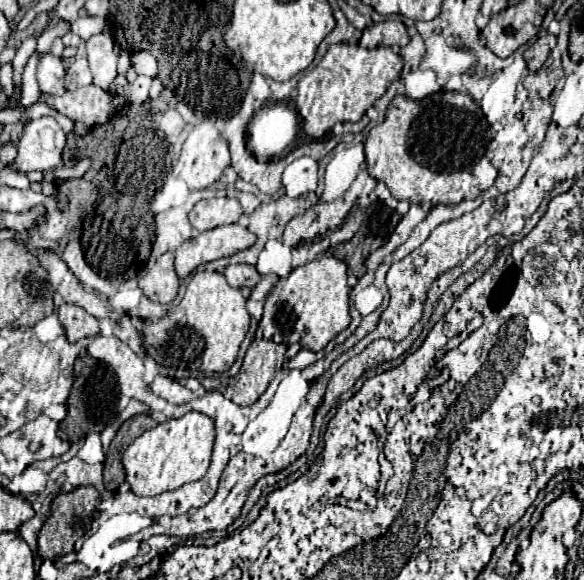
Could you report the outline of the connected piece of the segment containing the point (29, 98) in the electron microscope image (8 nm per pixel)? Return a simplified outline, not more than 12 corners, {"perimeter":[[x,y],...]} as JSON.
{"perimeter":[[32,55],[22,75],[22,105],[30,107],[40,97],[36,65],[40,55]]}

